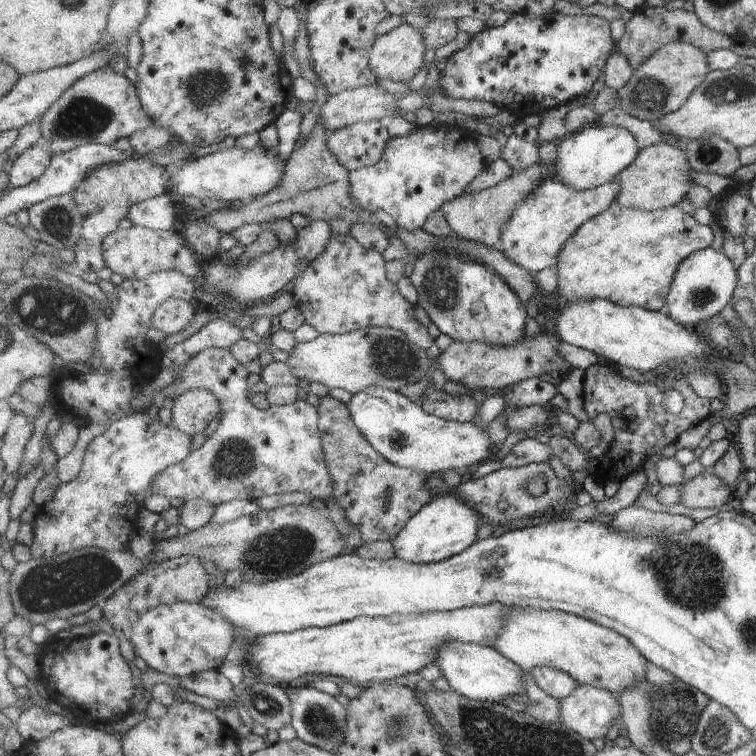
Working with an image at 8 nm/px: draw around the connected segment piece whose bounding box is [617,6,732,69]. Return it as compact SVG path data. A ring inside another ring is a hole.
M664 6L638 7L633 18L627 22L626 29L625 36L617 41L617 49L628 58L634 69L641 68L665 44L684 42L704 53L727 49L732 44L731 38L707 28L695 13L683 9L667 10Z

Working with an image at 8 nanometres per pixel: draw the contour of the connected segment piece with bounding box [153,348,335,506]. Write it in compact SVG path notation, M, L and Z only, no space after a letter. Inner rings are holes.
M210 348L193 356L183 368L181 376L175 379L165 389L165 399L175 400L178 396L190 390L205 388L213 392L219 400L219 422L214 433L197 450L194 450L187 460L169 466L165 472L155 476L153 495L163 495L169 500L187 501L203 498L213 504L225 504L231 500L262 499L266 495L302 492L317 500L329 498L335 489L335 483L327 470L327 459L323 452L322 432L319 432L318 407L311 406L305 400L298 400L291 406L272 406L269 410L259 410L253 402L253 394L247 387L247 368L230 349Z

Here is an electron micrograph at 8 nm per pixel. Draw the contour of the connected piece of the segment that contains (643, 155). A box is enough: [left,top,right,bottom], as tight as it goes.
[614,140,693,212]

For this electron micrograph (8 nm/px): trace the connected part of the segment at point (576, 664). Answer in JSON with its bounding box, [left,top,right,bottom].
[495,607,649,696]

